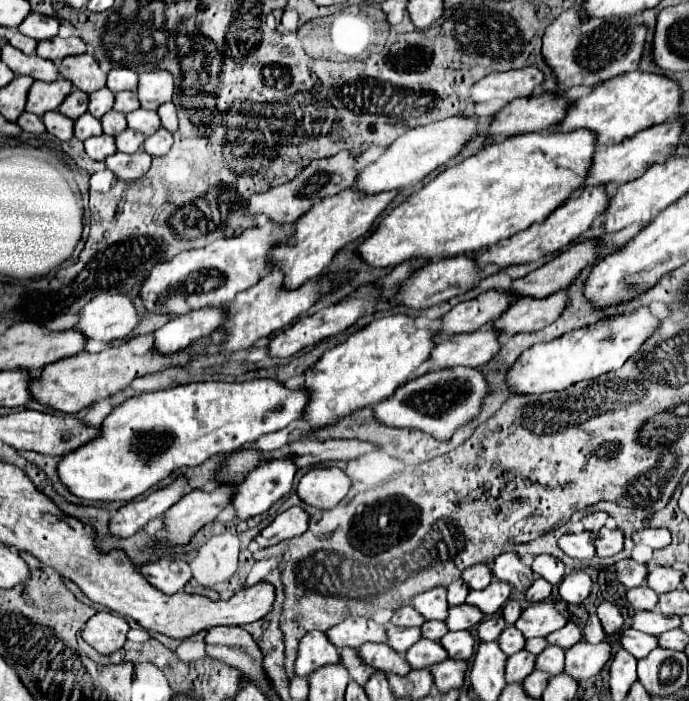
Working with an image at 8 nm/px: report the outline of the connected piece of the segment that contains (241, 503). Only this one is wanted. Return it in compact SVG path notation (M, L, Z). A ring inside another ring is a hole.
M292 456L274 458L256 466L248 478L238 486L238 492L232 500L236 516L246 520L250 516L266 512L274 502L286 496L292 490L294 474L298 466Z

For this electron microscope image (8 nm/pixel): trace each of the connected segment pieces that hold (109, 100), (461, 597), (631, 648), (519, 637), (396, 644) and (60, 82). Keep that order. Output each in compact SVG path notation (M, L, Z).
M100 88L98 92L90 94L88 112L94 114L96 118L102 118L108 110L112 110L112 106L114 106L114 94L108 88Z
M456 580L454 584L448 586L448 604L450 604L450 606L462 604L462 602L466 600L468 592L470 592L470 588L466 586L466 582L464 582L464 580Z
M628 628L622 632L622 638L620 638L622 646L634 656L634 658L644 658L648 656L650 650L654 650L658 646L658 638L656 636L650 636L646 632L636 632L634 628Z
M508 626L500 634L500 640L498 642L500 642L500 648L504 650L504 654L506 656L512 656L512 654L516 654L516 652L520 652L524 648L526 638L524 638L524 634L516 626Z
M388 624L386 632L388 632L388 644L396 652L406 652L414 642L418 642L422 638L422 630L416 626L414 628L402 628L402 626Z
M58 78L54 82L50 82L50 84L42 82L42 80L36 80L32 84L32 88L30 88L30 92L28 92L26 112L34 112L36 110L34 114L42 116L44 110L46 112L56 110L64 102L64 98L72 92L72 88L74 86L66 78Z

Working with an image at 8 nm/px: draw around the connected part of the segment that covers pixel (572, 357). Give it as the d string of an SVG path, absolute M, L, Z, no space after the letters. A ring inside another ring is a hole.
M640 306L638 310L626 316L612 316L598 320L586 328L578 328L566 332L564 336L540 342L530 350L522 352L522 356L514 362L510 370L510 386L516 394L540 394L562 390L580 380L592 380L600 374L622 368L622 364L640 352L642 344L660 328L660 318L652 314L648 306Z

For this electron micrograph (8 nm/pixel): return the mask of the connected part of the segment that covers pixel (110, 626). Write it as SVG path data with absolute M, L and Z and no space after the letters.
M96 612L82 630L82 638L100 654L112 654L126 642L126 618L112 612Z

